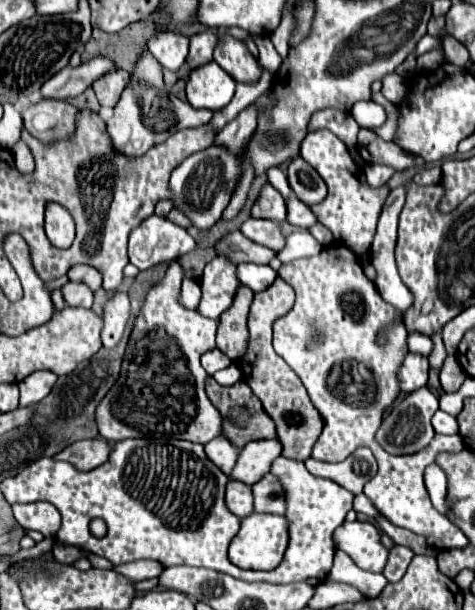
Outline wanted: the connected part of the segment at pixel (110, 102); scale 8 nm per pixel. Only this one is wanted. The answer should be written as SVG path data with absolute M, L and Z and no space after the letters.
M114 69L92 83L92 89L100 104L99 115L104 121L112 117L114 105L120 99L120 93L124 91L124 85L128 85L128 77L130 77L128 71Z

